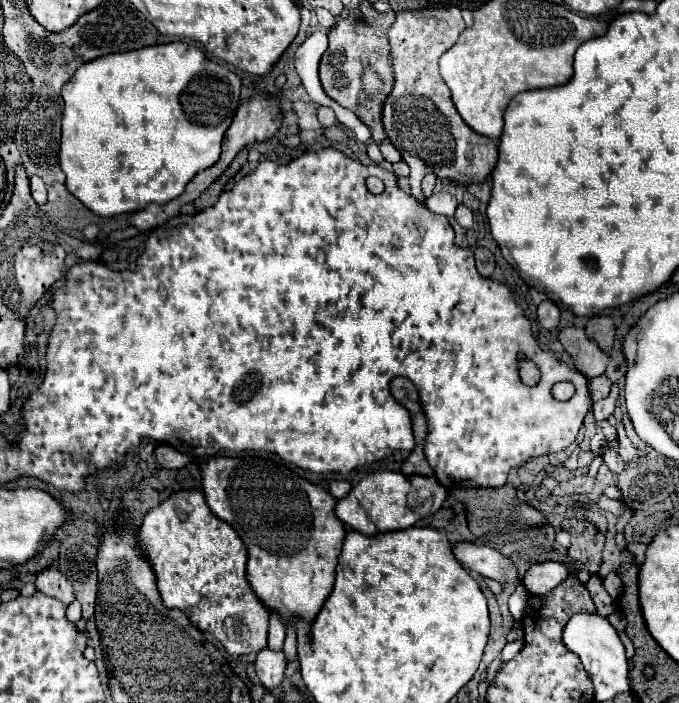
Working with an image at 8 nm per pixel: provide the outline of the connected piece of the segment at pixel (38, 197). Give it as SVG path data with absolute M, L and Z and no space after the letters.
M31 176L31 196L37 204L43 204L47 200L47 190L45 190L45 182L39 176Z

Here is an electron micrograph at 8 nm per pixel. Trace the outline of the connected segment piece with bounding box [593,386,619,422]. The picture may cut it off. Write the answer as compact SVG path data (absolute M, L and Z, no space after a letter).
M613 386L607 398L593 404L593 416L597 422L605 422L605 420L609 420L609 416L613 416L615 406L617 406L617 398L619 398L619 388Z

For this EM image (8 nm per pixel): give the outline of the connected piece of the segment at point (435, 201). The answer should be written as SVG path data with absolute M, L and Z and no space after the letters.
M439 192L439 194L431 194L425 202L425 206L435 212L435 214L443 214L443 216L453 216L455 214L455 208L457 208L457 202L455 198L449 194L449 192Z

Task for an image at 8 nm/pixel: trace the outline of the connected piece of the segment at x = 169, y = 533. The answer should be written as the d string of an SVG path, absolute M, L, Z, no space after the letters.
M181 490L181 492L173 494L173 496L169 496L165 502L161 502L157 508L151 508L151 510L145 514L143 524L141 524L141 528L139 528L139 544L143 546L143 554L145 554L145 556L149 558L149 562L153 564L153 570L155 570L155 574L157 574L159 594L161 594L163 604L165 604L167 608L179 608L179 610L183 610L183 612L187 614L187 618L191 620L191 624L195 624L195 626L197 626L199 630L203 630L203 632L213 634L213 636L225 646L225 650L227 650L229 654L233 654L233 656L255 654L255 652L259 652L259 650L263 650L263 648L267 646L267 622L269 622L269 610L267 610L267 606L257 598L257 594L253 592L253 588L251 588L249 582L247 582L247 576L245 576L247 548L245 548L243 540L237 536L237 532L235 532L227 522L219 520L219 518L207 508L205 498L203 498L201 492L197 492L197 490Z

